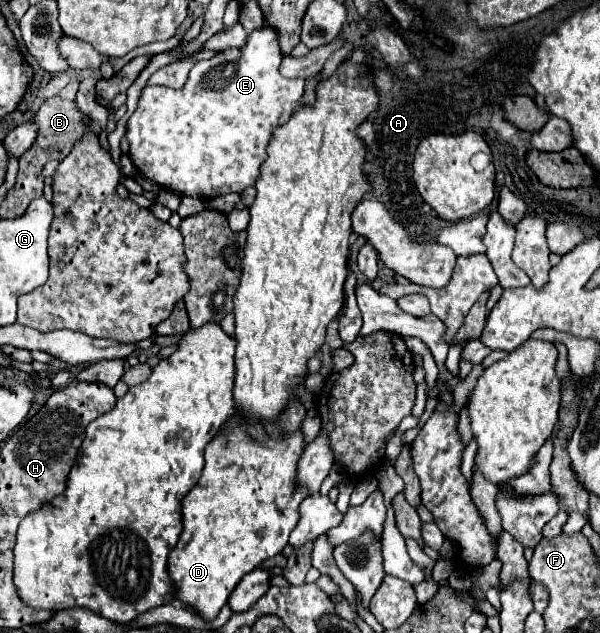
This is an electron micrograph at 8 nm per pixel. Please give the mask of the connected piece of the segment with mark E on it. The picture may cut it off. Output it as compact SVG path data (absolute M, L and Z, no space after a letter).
M263 26L247 36L243 48L229 48L219 52L211 60L199 62L191 70L187 86L183 90L171 90L165 86L145 86L137 110L127 120L129 158L135 168L157 182L161 188L179 190L191 198L215 198L219 194L241 194L247 186L253 186L259 178L259 168L267 158L267 142L283 110L293 110L293 104L303 96L303 80L283 78L279 72L283 54L279 48L279 34L273 26Z

